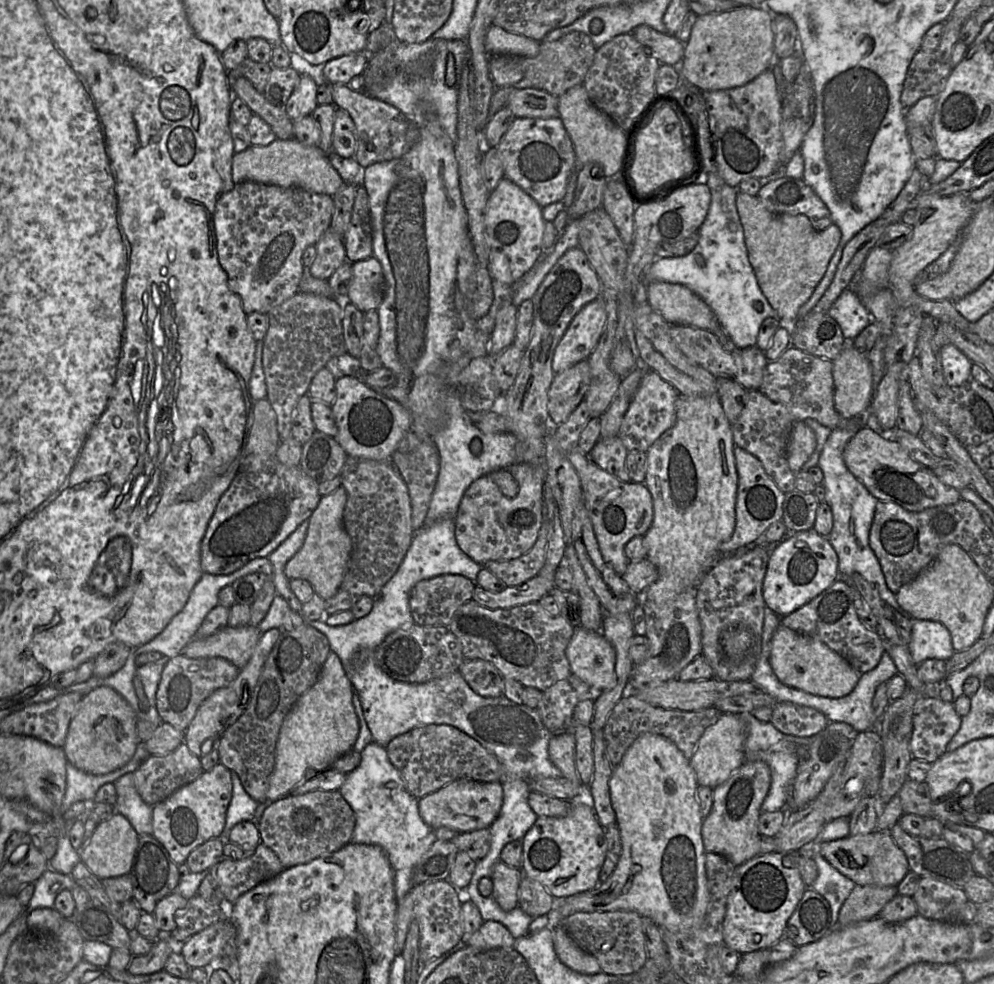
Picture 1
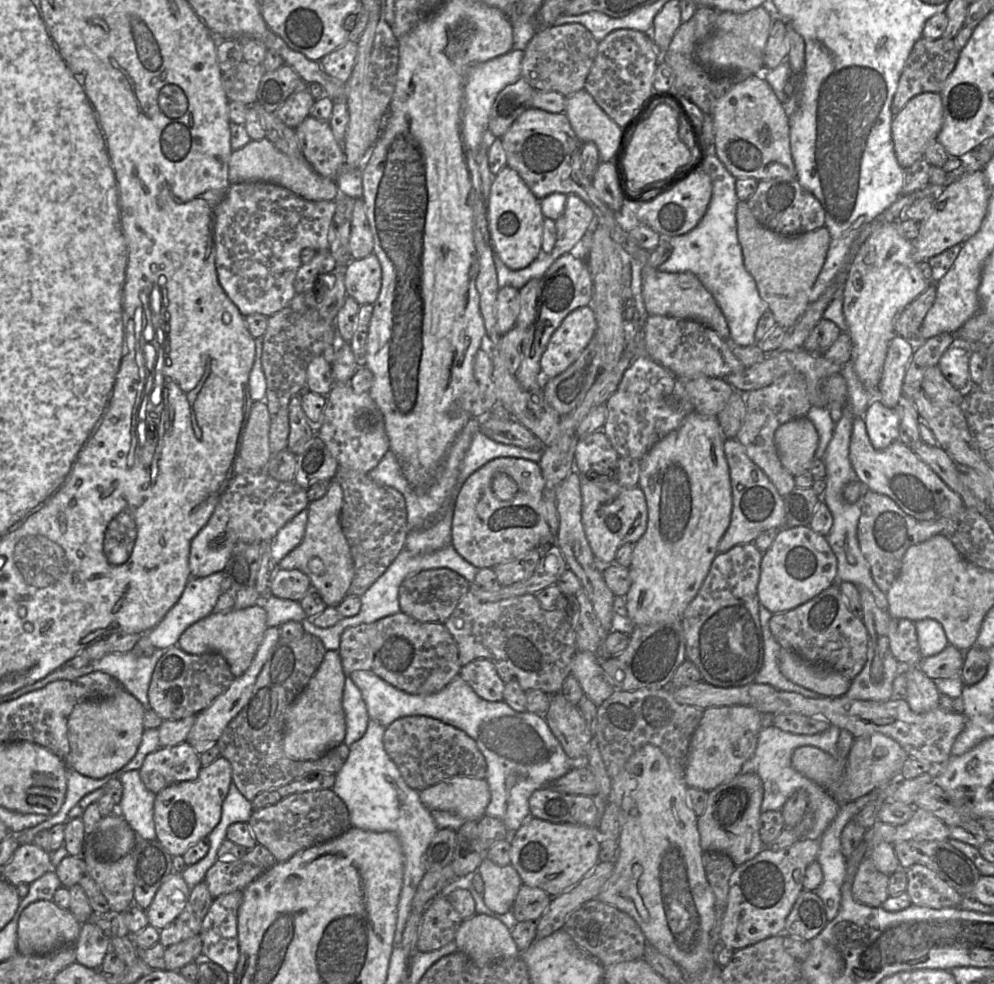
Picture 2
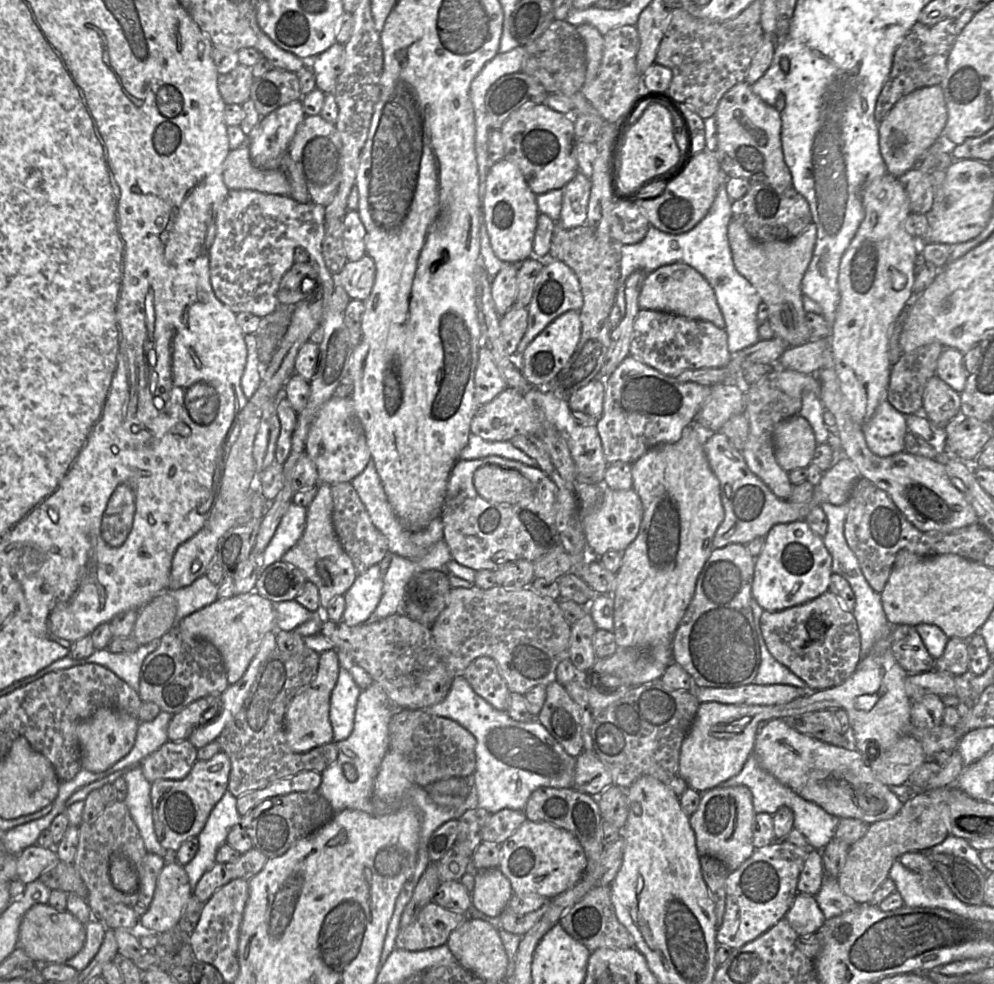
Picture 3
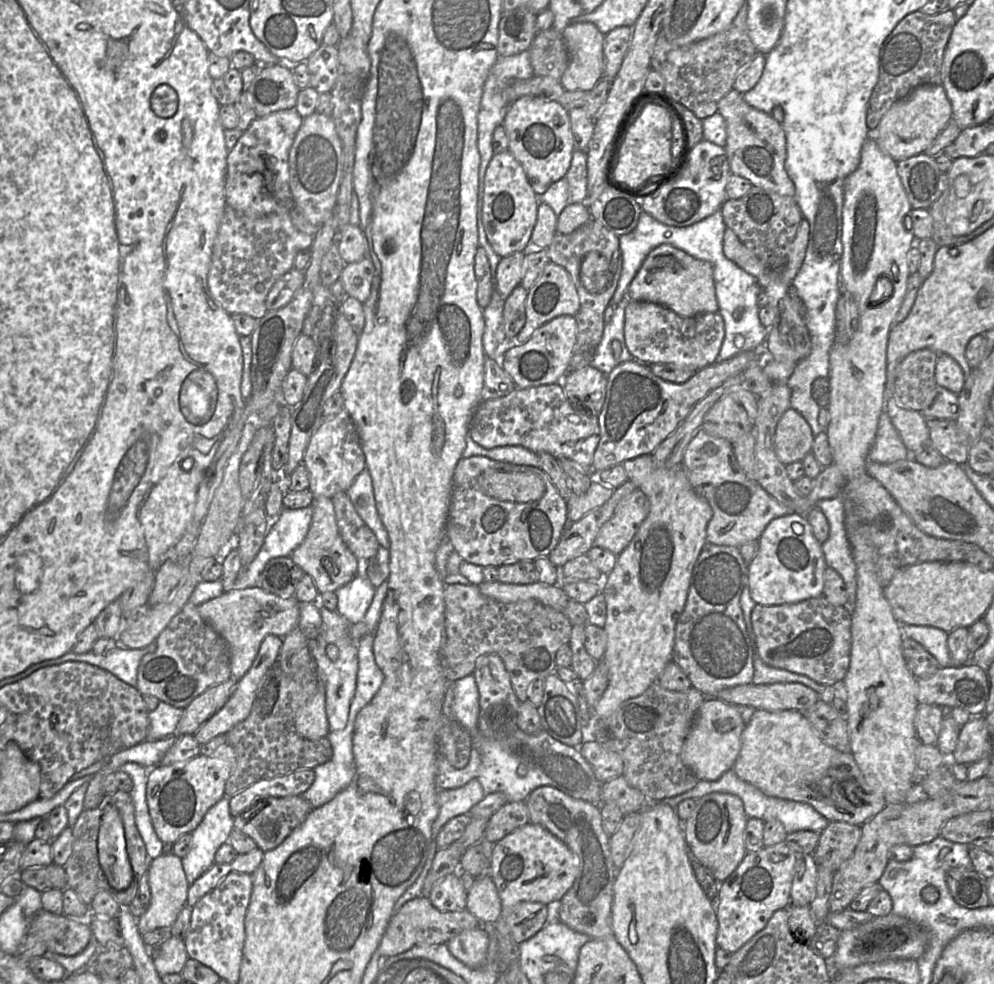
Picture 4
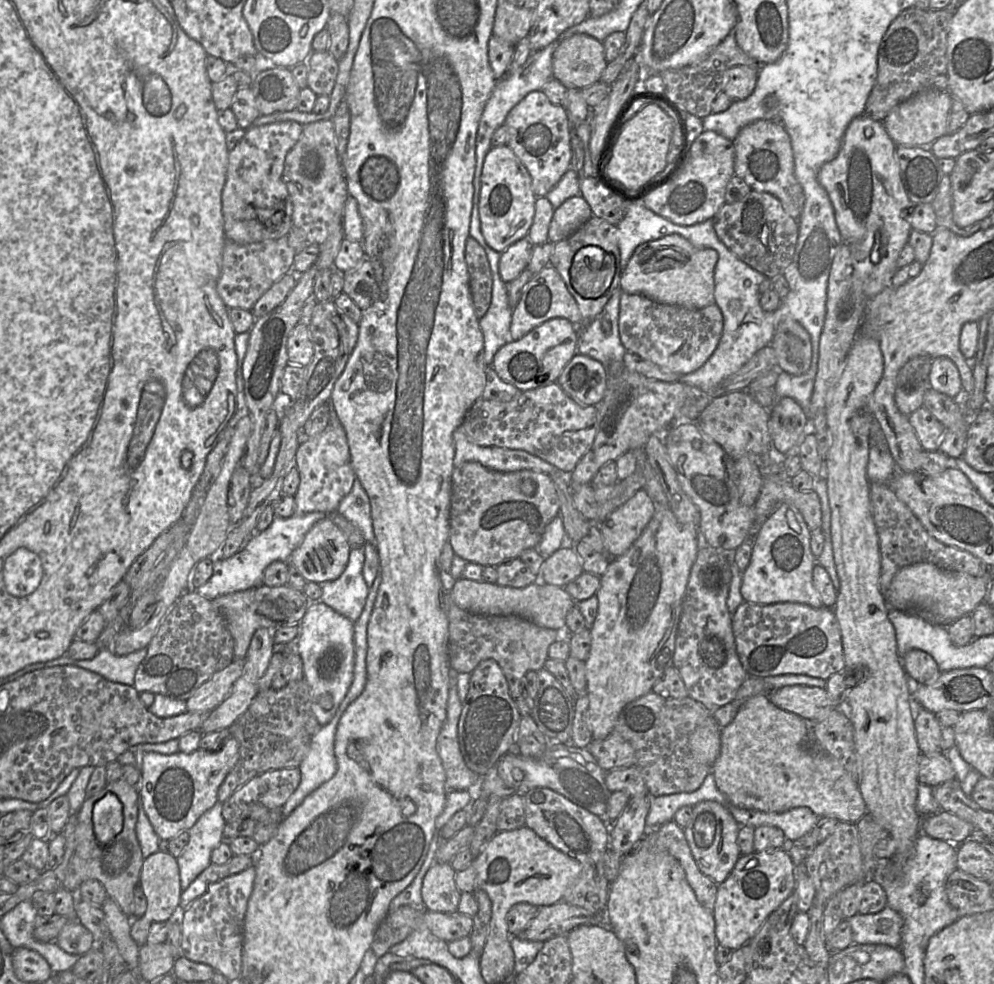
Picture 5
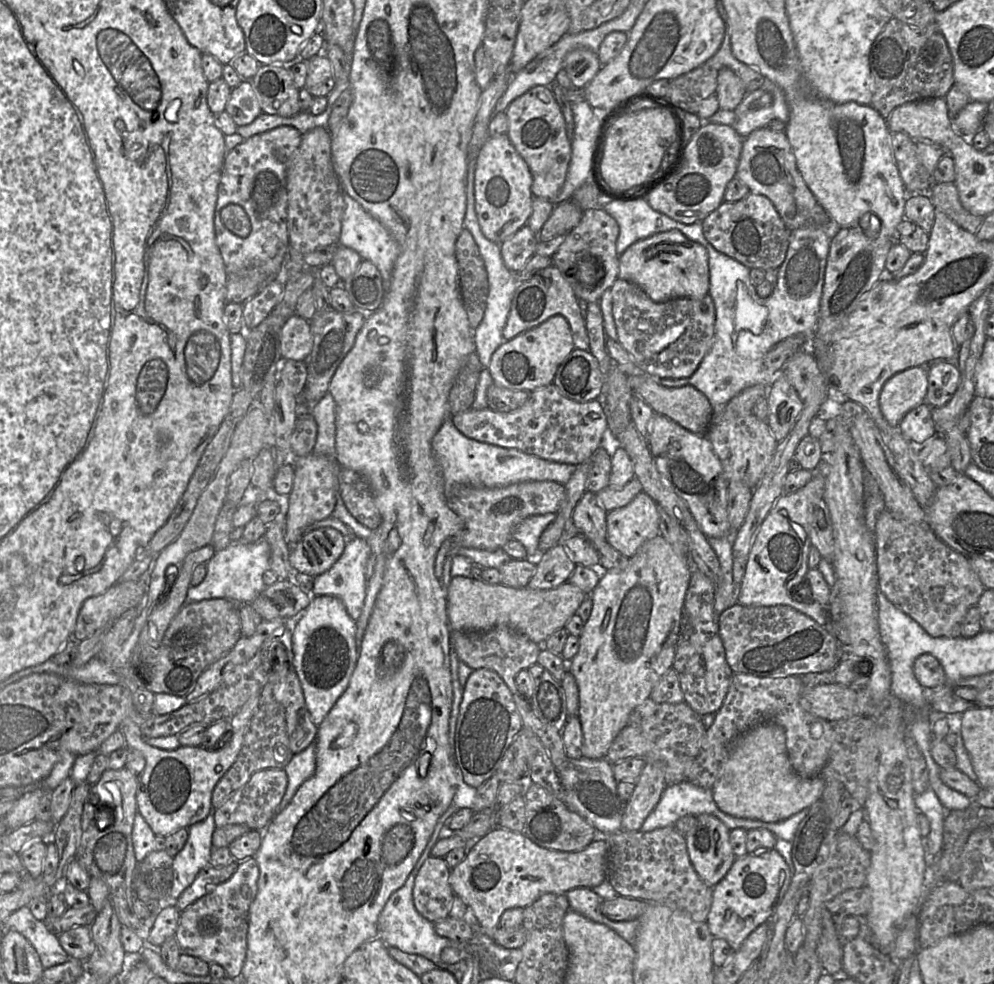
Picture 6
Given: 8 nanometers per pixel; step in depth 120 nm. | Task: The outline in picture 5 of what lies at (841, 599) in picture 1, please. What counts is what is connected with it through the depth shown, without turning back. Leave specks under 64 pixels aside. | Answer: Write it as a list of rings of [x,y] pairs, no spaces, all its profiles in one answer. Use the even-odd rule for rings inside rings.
[[[744,601],[732,614],[732,630],[737,654],[748,676],[799,674],[827,681],[845,667],[841,631],[833,608]]]

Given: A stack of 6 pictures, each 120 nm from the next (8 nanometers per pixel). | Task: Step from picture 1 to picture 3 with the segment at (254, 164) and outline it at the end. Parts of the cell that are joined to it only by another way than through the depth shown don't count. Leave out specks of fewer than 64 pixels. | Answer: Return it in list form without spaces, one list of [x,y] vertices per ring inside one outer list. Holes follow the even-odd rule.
[[[247,143],[229,151],[223,164],[223,182],[229,191],[253,190],[282,196],[291,194],[290,184],[280,169],[262,170],[253,165]]]

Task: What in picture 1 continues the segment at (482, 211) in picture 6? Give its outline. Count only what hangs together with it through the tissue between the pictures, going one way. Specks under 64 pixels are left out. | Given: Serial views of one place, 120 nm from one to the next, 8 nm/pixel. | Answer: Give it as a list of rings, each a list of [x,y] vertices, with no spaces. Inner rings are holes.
[[[504,177],[490,193],[484,227],[491,277],[501,285],[511,286],[532,269],[543,253],[545,220],[542,207],[518,185]]]

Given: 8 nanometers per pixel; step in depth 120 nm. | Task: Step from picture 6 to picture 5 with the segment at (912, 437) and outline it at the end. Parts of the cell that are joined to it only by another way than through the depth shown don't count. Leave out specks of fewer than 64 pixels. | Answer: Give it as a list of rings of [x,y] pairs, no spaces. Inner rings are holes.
[[[925,407],[919,408],[909,416],[909,422],[925,451],[938,451],[940,440],[946,432],[945,427]]]

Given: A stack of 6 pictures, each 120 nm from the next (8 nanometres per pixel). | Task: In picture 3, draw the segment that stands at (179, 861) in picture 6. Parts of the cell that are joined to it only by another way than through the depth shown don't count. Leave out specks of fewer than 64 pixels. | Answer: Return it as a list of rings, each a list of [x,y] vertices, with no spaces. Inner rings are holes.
[[[227,790],[213,807],[203,829],[197,835],[197,853],[184,865],[192,891],[200,878],[216,863],[218,848],[227,843],[230,829],[238,825],[241,818],[237,810],[237,797]]]

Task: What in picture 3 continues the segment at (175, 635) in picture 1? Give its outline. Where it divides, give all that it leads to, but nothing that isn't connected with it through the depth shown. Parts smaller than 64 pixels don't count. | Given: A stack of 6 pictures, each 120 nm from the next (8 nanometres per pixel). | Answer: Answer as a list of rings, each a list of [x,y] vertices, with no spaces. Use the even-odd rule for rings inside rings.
[[[206,575],[197,578],[189,586],[171,591],[176,603],[176,624],[192,613],[218,600],[218,586],[214,585]]]

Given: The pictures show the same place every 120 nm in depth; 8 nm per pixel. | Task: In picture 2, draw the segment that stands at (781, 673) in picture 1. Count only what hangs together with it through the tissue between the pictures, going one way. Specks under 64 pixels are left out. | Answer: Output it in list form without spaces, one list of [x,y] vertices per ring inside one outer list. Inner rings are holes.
[[[785,648],[780,650],[779,668],[789,681],[822,696],[845,695],[851,684],[851,681],[842,674],[810,664]]]

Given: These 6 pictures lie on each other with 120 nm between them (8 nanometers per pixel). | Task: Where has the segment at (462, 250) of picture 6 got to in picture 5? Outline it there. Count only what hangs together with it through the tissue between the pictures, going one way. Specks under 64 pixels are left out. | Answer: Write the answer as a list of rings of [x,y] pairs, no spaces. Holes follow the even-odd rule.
[[[472,236],[466,240],[465,260],[475,314],[480,320],[490,307],[493,281],[487,254]]]

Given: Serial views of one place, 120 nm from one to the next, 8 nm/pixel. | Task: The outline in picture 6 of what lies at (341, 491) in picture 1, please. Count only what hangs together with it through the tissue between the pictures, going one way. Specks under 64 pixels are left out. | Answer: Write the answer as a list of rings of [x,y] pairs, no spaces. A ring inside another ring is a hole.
[[[331,527],[309,531],[292,547],[290,563],[295,572],[316,577],[328,571],[341,557],[346,541]]]

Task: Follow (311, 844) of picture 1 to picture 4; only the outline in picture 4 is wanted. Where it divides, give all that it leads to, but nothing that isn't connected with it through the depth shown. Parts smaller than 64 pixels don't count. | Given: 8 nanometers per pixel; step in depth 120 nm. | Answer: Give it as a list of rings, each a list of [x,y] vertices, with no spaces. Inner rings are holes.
[[[302,795],[286,797],[261,797],[254,800],[234,818],[234,829],[251,837],[263,852],[279,846],[287,836],[303,823],[313,810],[312,805]]]

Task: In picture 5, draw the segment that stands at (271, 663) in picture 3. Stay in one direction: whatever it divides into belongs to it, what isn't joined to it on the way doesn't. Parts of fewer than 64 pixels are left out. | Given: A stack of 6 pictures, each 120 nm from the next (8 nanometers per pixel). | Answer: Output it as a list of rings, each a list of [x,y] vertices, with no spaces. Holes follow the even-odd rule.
[[[304,679],[291,682],[282,689],[259,691],[247,710],[229,727],[230,735],[239,743],[239,759],[219,787],[218,801],[225,802],[237,789],[261,773],[298,767],[310,748],[311,736],[305,729],[305,723],[312,714],[310,688]]]

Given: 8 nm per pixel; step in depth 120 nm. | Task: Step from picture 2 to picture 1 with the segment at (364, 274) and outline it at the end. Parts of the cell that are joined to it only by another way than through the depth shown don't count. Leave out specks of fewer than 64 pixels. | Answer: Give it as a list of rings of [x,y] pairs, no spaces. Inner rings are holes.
[[[371,256],[352,263],[352,273],[346,300],[363,313],[377,309],[385,296],[385,277],[380,262]]]

